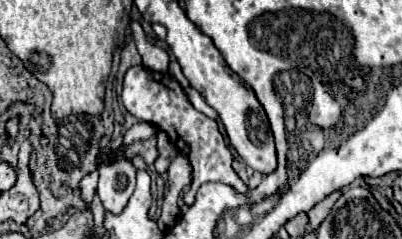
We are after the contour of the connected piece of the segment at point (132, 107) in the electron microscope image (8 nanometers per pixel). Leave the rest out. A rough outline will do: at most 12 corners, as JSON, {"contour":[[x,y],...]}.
{"contour":[[135,64],[121,98],[169,136],[193,166],[187,206],[203,182],[247,184],[213,118],[171,74]]}

